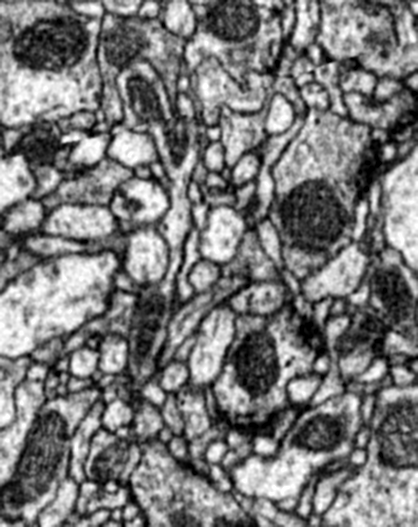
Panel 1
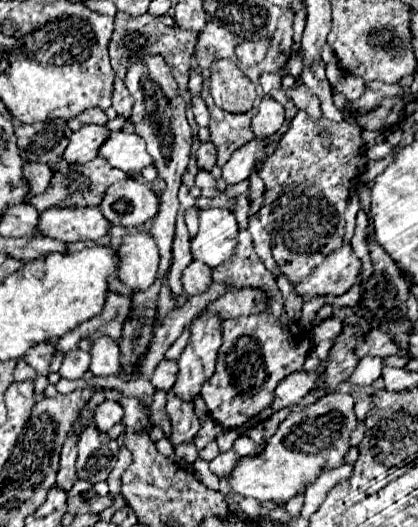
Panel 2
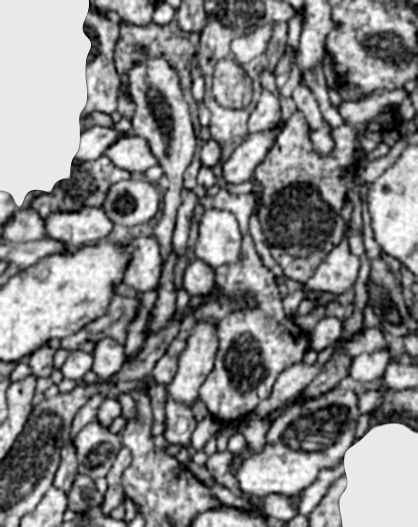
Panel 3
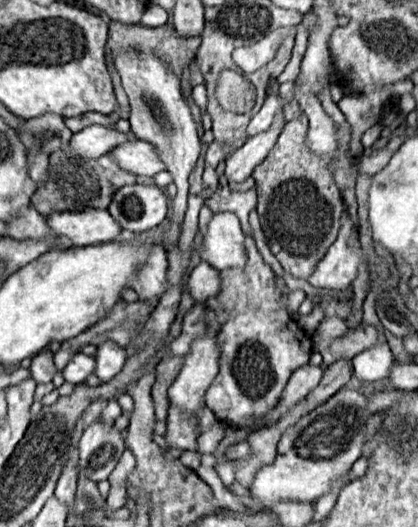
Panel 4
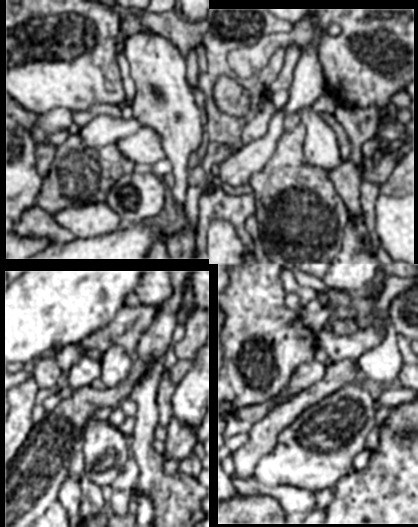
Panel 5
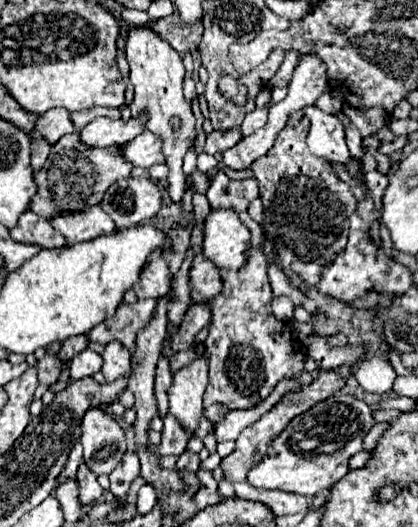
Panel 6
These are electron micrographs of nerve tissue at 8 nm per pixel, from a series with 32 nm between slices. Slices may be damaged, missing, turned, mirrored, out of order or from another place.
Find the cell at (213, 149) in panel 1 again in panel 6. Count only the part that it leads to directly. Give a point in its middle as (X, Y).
(217, 142)

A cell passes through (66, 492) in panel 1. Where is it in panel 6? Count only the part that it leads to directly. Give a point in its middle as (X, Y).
(44, 524)

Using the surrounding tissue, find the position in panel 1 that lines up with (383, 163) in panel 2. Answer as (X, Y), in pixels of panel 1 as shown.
(394, 161)

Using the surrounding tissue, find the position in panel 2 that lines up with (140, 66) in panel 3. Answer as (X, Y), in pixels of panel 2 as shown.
(136, 58)

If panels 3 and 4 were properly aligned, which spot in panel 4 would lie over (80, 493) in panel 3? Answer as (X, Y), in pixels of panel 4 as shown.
(82, 499)

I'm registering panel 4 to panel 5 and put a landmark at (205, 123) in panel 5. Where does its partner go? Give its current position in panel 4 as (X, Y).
(203, 134)

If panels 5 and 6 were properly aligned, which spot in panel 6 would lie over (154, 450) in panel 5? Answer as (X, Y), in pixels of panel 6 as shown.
(153, 443)

